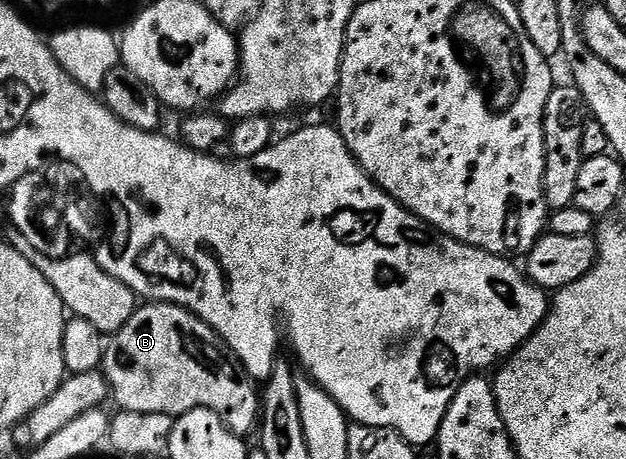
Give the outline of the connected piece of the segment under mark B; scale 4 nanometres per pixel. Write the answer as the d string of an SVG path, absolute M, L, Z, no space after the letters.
M148 301L137 306L130 321L126 321L126 325L122 325L122 329L111 336L104 352L102 370L108 379L114 403L116 399L115 406L125 411L179 417L188 411L205 407L218 413L220 420L241 437L248 437L251 431L253 434L262 411L257 384L240 366L235 353L228 348L221 335L185 307L175 307L172 303Z

